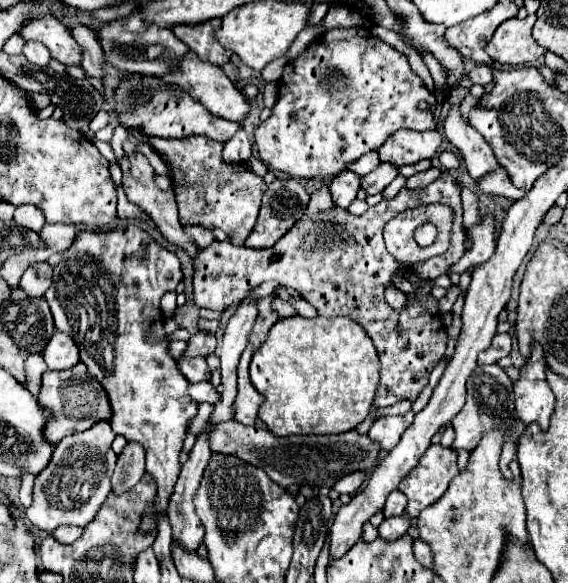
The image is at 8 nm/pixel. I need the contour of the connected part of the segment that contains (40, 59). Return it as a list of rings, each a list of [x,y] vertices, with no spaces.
[[[27,42],[23,48],[23,54],[27,56],[29,62],[33,62],[37,66],[47,66],[51,60],[51,52],[41,42]]]

